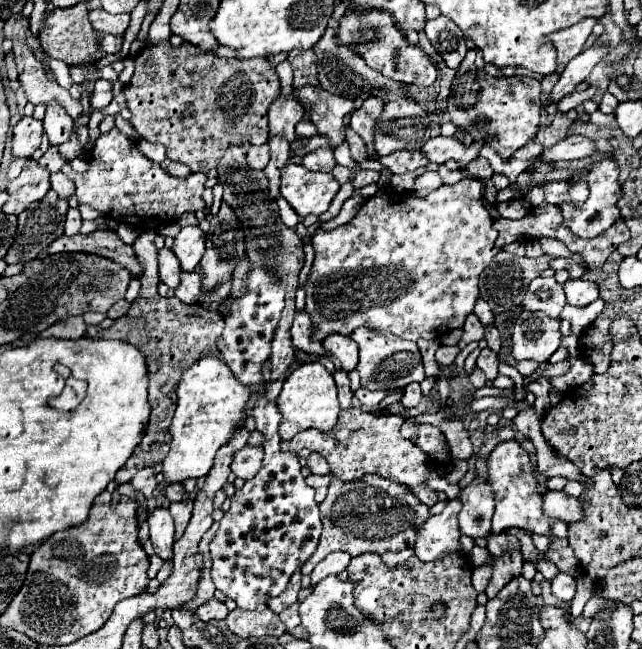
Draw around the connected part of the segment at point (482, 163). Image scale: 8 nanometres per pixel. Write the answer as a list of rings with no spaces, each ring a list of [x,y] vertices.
[[[477,157],[477,159],[473,159],[467,167],[465,167],[465,173],[469,175],[469,177],[473,177],[473,179],[479,179],[483,185],[485,185],[485,193],[487,193],[487,199],[491,201],[491,195],[495,195],[495,187],[493,187],[493,183],[491,183],[491,177],[493,177],[493,169],[491,169],[491,165],[489,165],[489,161],[487,159],[483,159],[483,157]]]

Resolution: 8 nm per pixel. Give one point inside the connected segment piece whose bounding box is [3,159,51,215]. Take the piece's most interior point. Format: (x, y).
(33, 183)

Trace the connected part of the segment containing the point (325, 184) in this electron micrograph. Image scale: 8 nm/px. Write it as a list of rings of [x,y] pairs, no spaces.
[[[287,163],[281,171],[281,195],[299,217],[309,213],[321,215],[327,211],[337,191],[339,183],[331,173],[313,173],[295,163]]]

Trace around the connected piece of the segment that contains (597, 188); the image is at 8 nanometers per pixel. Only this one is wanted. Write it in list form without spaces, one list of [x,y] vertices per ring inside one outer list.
[[[607,157],[607,159],[595,163],[595,165],[589,169],[589,177],[578,178],[574,176],[568,180],[570,183],[577,181],[589,183],[590,193],[583,207],[573,209],[573,207],[569,207],[569,205],[561,205],[561,213],[563,213],[565,225],[567,225],[577,237],[583,237],[583,239],[597,237],[599,233],[603,233],[605,229],[609,229],[609,227],[619,219],[619,209],[615,207],[615,203],[617,203],[617,199],[619,199],[621,185],[617,183],[617,177],[619,177],[619,167],[617,167],[617,163],[615,163],[611,157]]]

